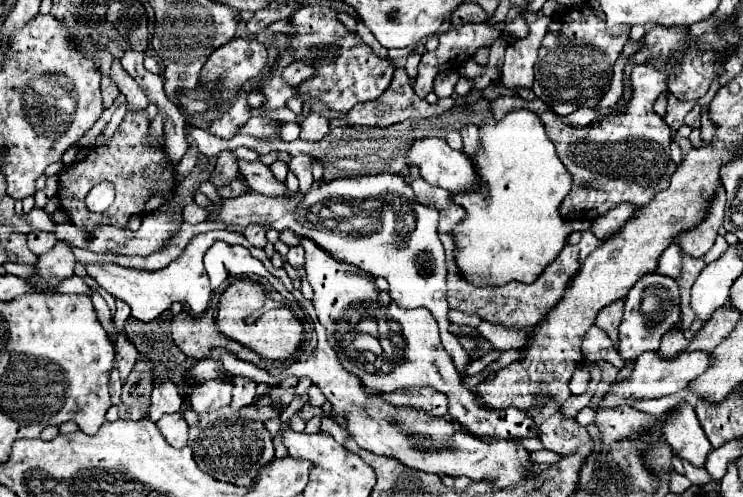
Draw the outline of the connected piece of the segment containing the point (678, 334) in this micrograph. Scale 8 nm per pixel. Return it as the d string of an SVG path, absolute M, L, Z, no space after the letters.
M672 329L672 331L668 331L668 333L664 335L658 353L660 353L660 357L670 359L670 357L682 353L686 347L688 347L688 339L684 337L682 329Z

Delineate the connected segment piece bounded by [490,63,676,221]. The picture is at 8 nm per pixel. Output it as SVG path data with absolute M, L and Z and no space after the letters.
M652 63L636 65L632 69L632 89L634 95L620 119L602 119L600 123L590 123L582 129L564 123L540 99L526 101L522 97L502 95L490 101L490 111L494 117L504 117L512 109L526 107L542 119L548 137L556 145L560 161L564 163L564 167L568 167L574 181L568 199L564 199L560 207L562 217L592 221L594 217L606 213L620 203L640 207L648 203L658 191L668 187L668 179L676 171L668 149L672 141L672 131L664 123L664 119L652 111L658 95L666 91L666 73L656 69Z

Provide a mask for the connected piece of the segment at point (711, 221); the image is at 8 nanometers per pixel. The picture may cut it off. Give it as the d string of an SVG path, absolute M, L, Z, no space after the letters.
M720 185L716 197L712 199L708 217L706 217L696 229L692 229L692 231L680 235L678 245L680 245L680 251L682 251L682 253L692 255L694 259L696 259L696 257L704 257L704 255L708 253L708 249L710 249L712 243L716 241L718 229L720 229L720 225L722 225L724 205L726 205L726 197L724 197L724 187Z

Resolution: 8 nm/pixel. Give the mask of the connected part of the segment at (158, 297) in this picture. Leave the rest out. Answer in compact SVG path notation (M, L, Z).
M218 231L196 235L182 257L178 257L174 263L170 263L164 269L158 271L142 271L142 269L126 269L120 265L84 265L86 273L96 279L96 283L108 291L114 299L124 301L130 307L130 313L138 321L154 321L158 319L166 309L172 307L172 303L186 305L196 317L202 315L210 307L210 285L208 275L204 271L202 257L212 247L214 241L220 241Z

